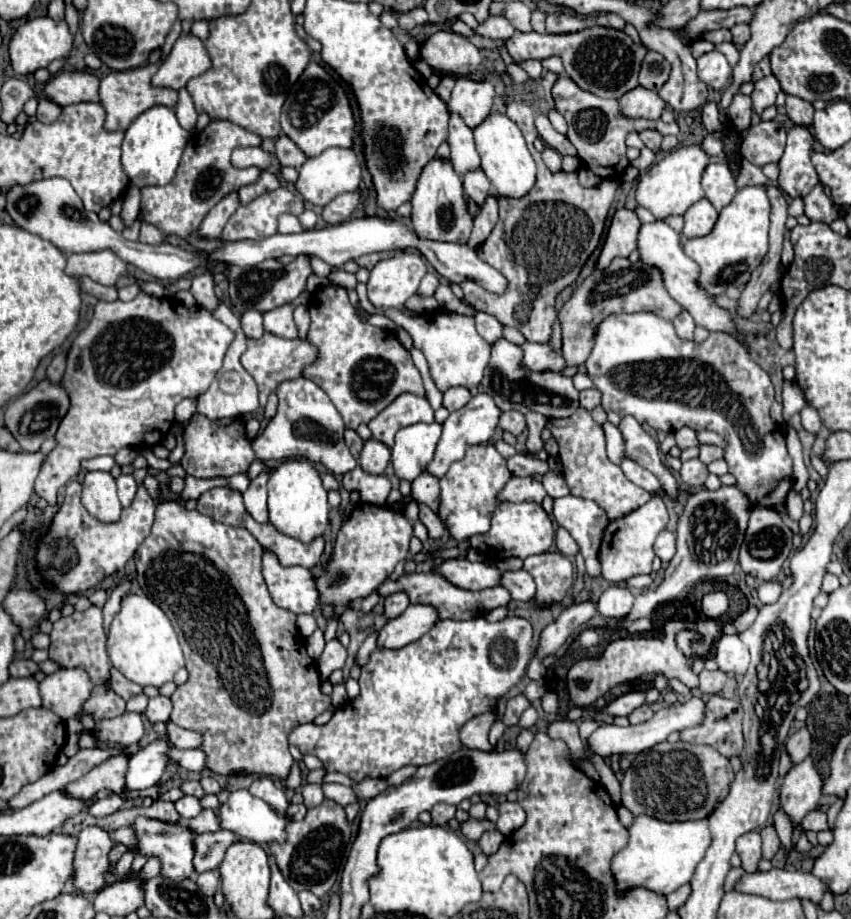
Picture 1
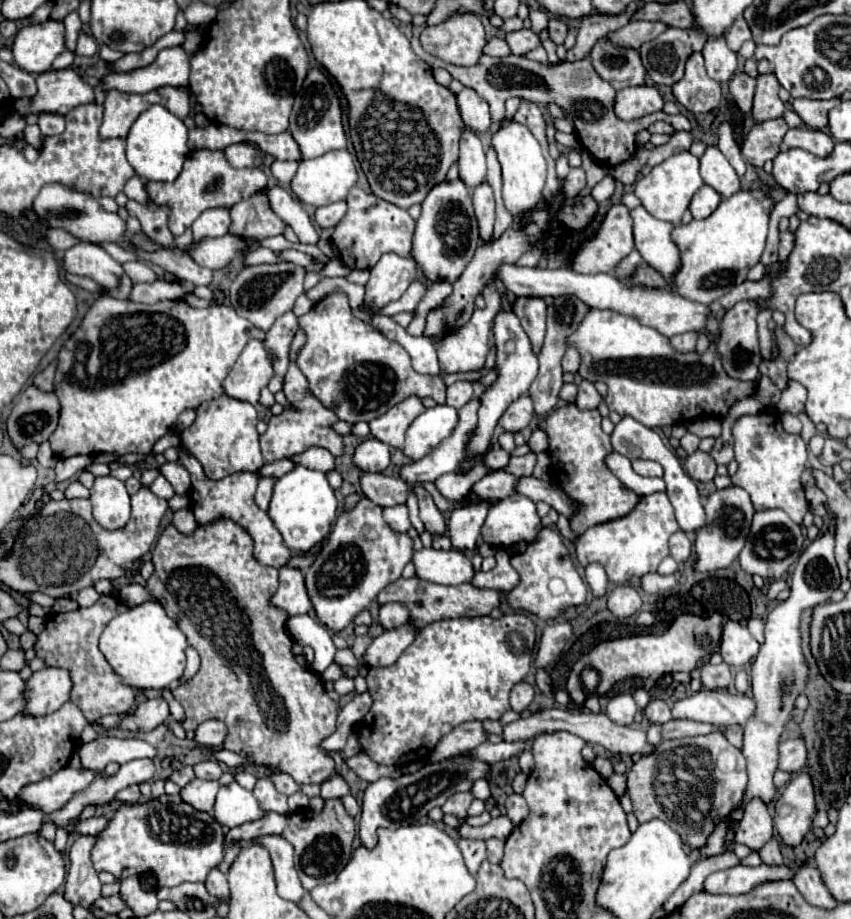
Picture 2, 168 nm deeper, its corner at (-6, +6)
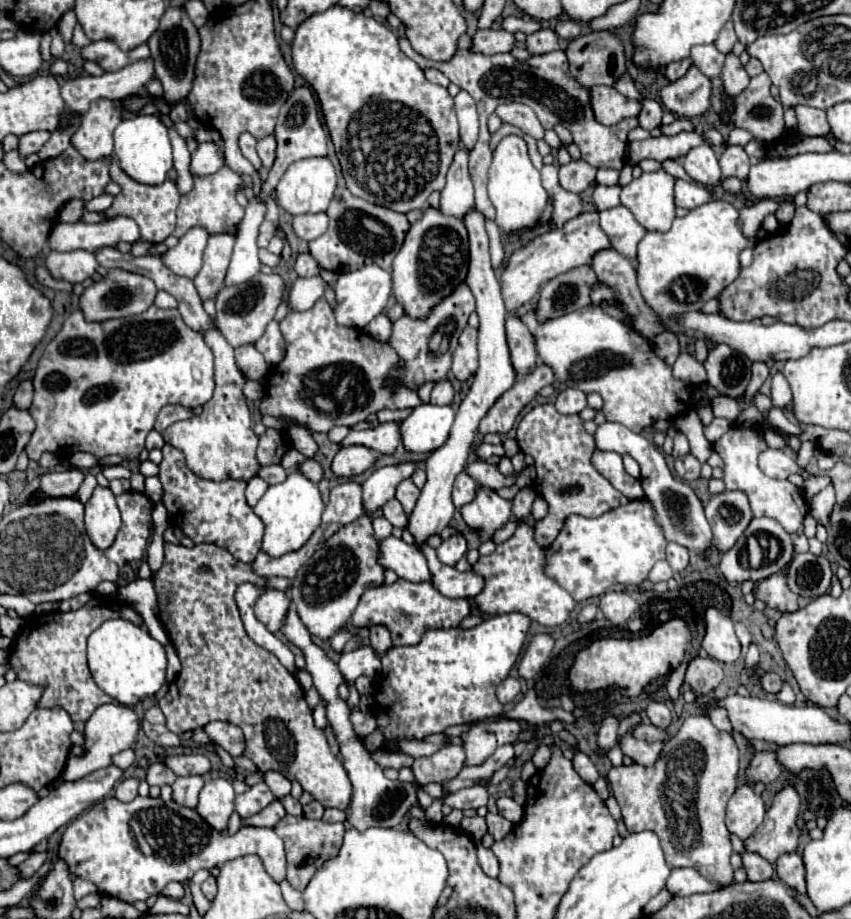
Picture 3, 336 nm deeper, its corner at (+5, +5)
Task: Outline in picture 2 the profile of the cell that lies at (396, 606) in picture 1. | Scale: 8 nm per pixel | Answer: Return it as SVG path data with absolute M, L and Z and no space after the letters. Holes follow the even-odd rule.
M401 602L383 604L379 610L379 624L383 628L397 628L409 620L409 610Z

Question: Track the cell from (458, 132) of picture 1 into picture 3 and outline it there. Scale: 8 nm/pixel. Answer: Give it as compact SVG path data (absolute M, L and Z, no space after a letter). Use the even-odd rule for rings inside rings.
M460 149L450 165L446 187L440 191L440 211L464 219L474 209L474 187L468 175L468 151Z

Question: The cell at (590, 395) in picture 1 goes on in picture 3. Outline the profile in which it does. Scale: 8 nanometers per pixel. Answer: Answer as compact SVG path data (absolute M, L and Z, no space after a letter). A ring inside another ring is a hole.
M564 389L556 399L556 409L562 415L578 415L586 407L586 395L578 389Z

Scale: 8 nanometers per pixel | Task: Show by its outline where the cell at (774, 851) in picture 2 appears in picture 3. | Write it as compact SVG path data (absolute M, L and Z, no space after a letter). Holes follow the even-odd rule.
M742 853L742 861L744 861L744 869L746 869L746 875L748 875L748 881L766 881L766 879L772 879L774 875L774 867L762 859L760 855L756 853Z

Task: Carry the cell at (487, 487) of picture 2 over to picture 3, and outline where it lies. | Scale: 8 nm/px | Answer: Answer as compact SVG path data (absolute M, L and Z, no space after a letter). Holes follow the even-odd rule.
M466 473L458 475L458 479L454 481L454 491L452 491L454 505L460 509L462 505L470 503L476 495L476 489L478 489L478 483L470 475L466 475Z

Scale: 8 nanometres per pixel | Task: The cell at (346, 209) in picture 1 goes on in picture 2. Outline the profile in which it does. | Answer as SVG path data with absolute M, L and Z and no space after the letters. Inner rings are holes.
M341 200L341 202L333 202L329 206L321 206L317 208L315 212L315 222L321 226L321 228L333 228L337 226L337 222L341 222L341 218L345 216L347 212L347 202Z

